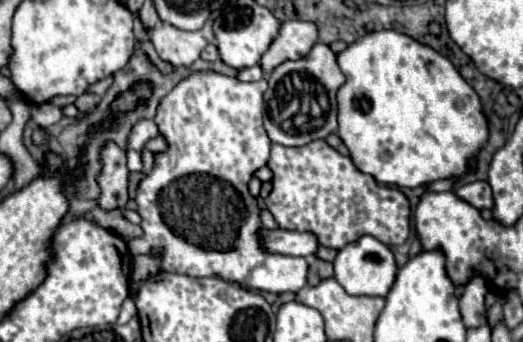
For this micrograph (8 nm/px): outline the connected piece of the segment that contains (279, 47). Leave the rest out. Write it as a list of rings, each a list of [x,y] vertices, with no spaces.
[[[284,21],[278,37],[272,41],[270,49],[262,55],[260,67],[264,73],[274,71],[286,59],[302,59],[312,45],[318,41],[316,25],[310,21]]]

